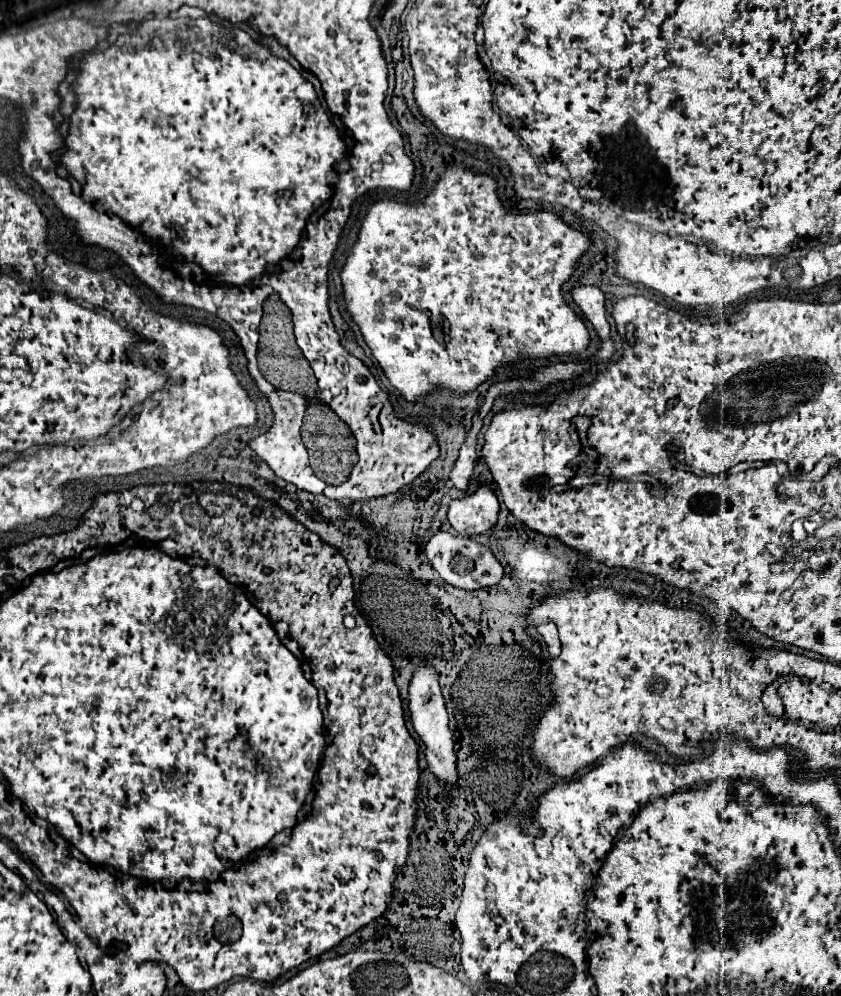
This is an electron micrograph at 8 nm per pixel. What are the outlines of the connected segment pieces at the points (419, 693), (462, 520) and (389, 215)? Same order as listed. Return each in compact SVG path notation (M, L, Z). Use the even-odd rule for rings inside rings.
M424 662L420 664L410 680L410 718L412 718L412 726L418 732L420 740L426 744L426 760L428 760L428 768L444 782L446 790L452 790L458 772L456 772L456 756L454 756L454 744L452 744L452 732L448 728L448 714L446 714L446 706L444 706L444 698L440 692L440 684L438 684L438 672L432 664Z
M478 486L468 498L452 500L448 508L448 520L460 536L482 534L496 524L498 500L494 492L486 486Z
M450 164L448 170L444 172L444 176L438 180L434 192L424 202L410 206L410 204L398 204L392 200L380 200L380 202L370 206L370 210L362 222L358 242L354 244L354 248L348 256L340 278L342 278L342 286L344 286L344 298L346 298L348 312L350 312L352 320L360 326L360 332L362 332L366 344L370 346L374 358L384 368L390 384L394 388L398 388L406 400L416 402L424 394L428 394L434 386L444 386L444 388L450 388L454 392L474 390L478 384L482 384L494 372L496 366L506 364L506 362L514 362L520 356L538 358L538 356L570 354L570 352L584 350L590 342L588 330L586 330L584 322L574 314L574 310L564 304L560 286L568 280L580 254L588 246L590 246L588 238L584 234L580 234L578 230L572 230L570 226L566 226L556 214L550 214L547 211L536 213L506 212L496 196L496 180L494 178L476 176L472 170L468 170L464 166ZM436 332L442 332L442 340L438 340Z

